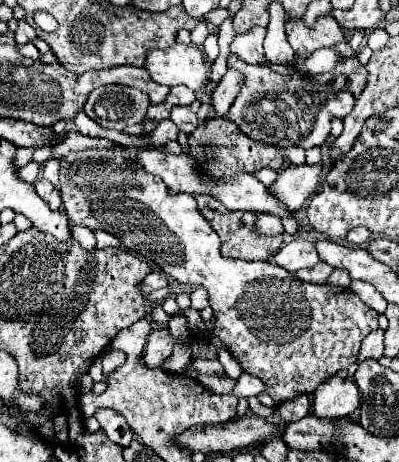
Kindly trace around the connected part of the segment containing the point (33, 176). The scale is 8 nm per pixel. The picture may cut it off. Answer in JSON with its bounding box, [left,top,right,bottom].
[20,161,42,183]

